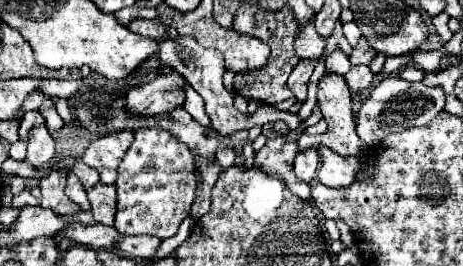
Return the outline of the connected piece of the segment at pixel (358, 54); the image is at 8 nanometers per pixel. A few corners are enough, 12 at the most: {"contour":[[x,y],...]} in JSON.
{"contour":[[361,37],[351,49],[349,61],[369,65],[377,53]]}

